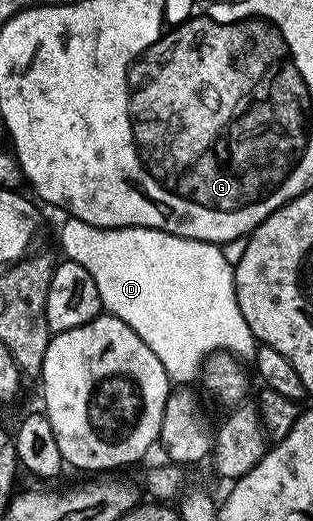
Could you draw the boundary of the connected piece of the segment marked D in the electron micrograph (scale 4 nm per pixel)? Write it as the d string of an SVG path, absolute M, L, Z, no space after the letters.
M69 216L66 222L61 226L61 250L66 259L71 262L77 262L83 268L87 268L87 272L91 272L91 280L95 280L95 288L99 288L99 296L101 297L102 307L114 318L123 320L132 328L139 336L139 340L143 340L143 344L147 344L147 348L151 348L151 352L155 352L155 356L159 356L159 364L163 364L163 368L167 372L167 376L177 384L189 384L196 379L201 373L201 366L206 358L211 354L217 353L218 350L226 350L228 354L234 354L242 360L253 360L257 357L257 347L259 345L257 338L251 332L251 328L247 324L247 320L243 320L243 312L237 303L237 285L233 279L233 268L231 264L227 264L227 260L223 260L223 252L220 245L211 242L196 242L190 238L180 238L174 234L168 234L162 230L149 230L145 226L92 226L83 220Z

